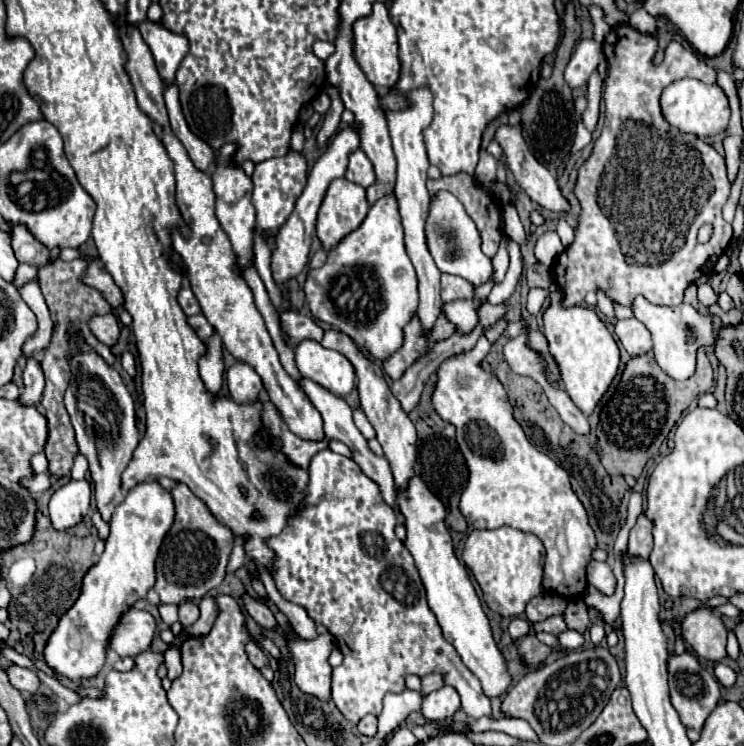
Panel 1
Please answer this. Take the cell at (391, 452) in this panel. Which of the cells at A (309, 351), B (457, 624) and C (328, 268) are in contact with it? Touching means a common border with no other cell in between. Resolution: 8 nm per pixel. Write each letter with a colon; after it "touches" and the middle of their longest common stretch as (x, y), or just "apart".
A: touches (345, 356)
B: touches (408, 484)
C: touches (356, 344)

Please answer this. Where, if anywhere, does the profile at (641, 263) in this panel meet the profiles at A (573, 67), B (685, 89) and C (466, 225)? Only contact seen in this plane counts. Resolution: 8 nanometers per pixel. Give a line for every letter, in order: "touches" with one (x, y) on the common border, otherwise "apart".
A: touches (603, 52)
B: touches (663, 113)
C: apart

